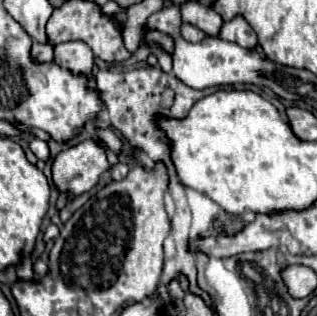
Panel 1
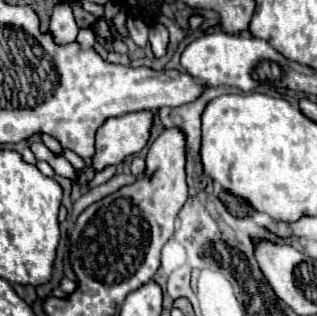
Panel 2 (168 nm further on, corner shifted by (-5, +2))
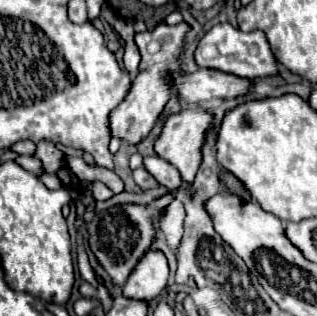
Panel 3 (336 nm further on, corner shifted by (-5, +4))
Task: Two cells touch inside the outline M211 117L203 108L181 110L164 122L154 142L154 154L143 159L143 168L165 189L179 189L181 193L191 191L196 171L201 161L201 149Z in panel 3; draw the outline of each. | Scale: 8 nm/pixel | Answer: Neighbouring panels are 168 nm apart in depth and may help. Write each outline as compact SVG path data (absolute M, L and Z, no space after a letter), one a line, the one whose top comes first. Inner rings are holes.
M203 108L181 110L164 122L154 142L154 154L174 166L180 175L182 186L193 185L201 161L201 149L211 117Z
M147 155L143 159L143 168L151 174L158 182L159 185L165 187L165 189L179 189L181 188L181 193L187 193L191 191L191 185L185 187L181 185L180 175L178 170L171 166L170 163L167 163L165 160L162 160L158 155Z

